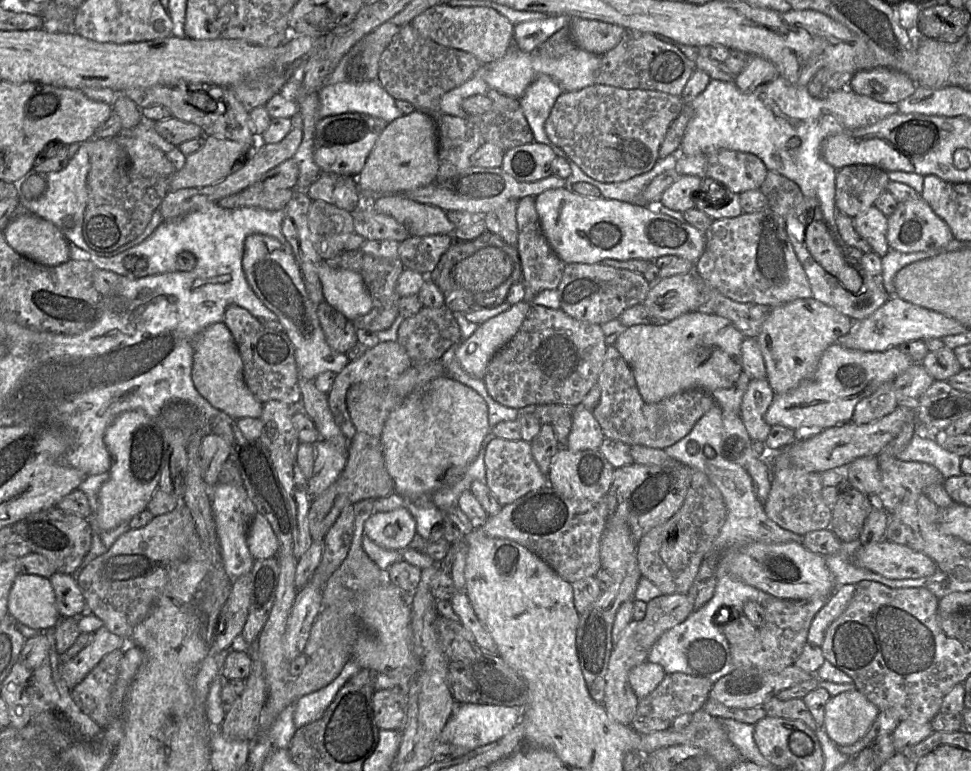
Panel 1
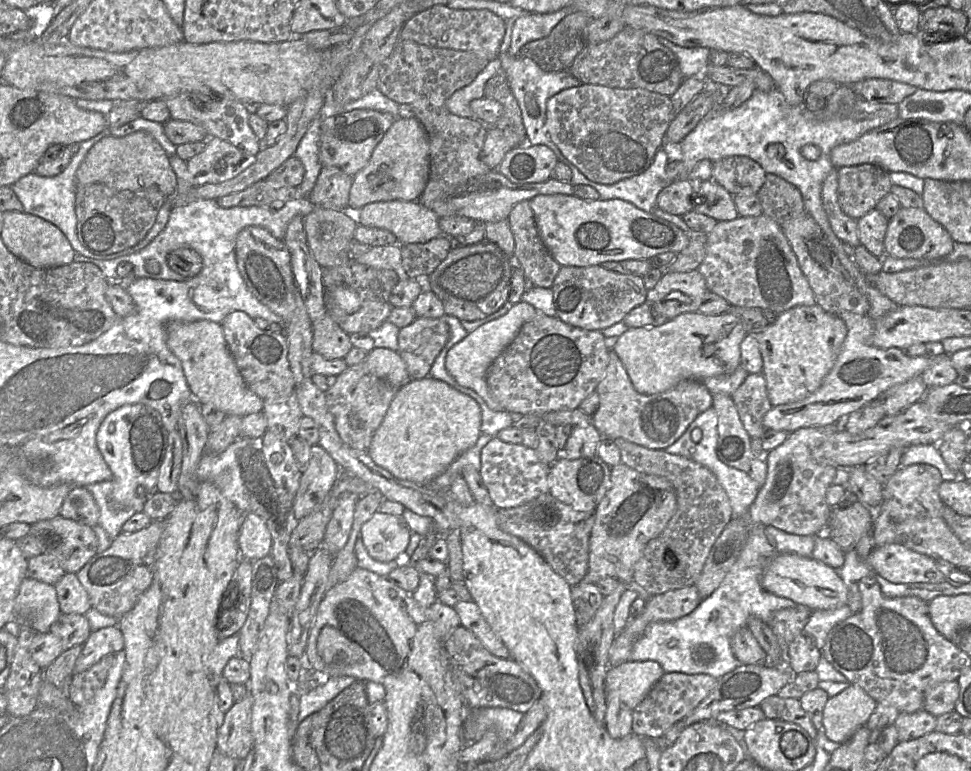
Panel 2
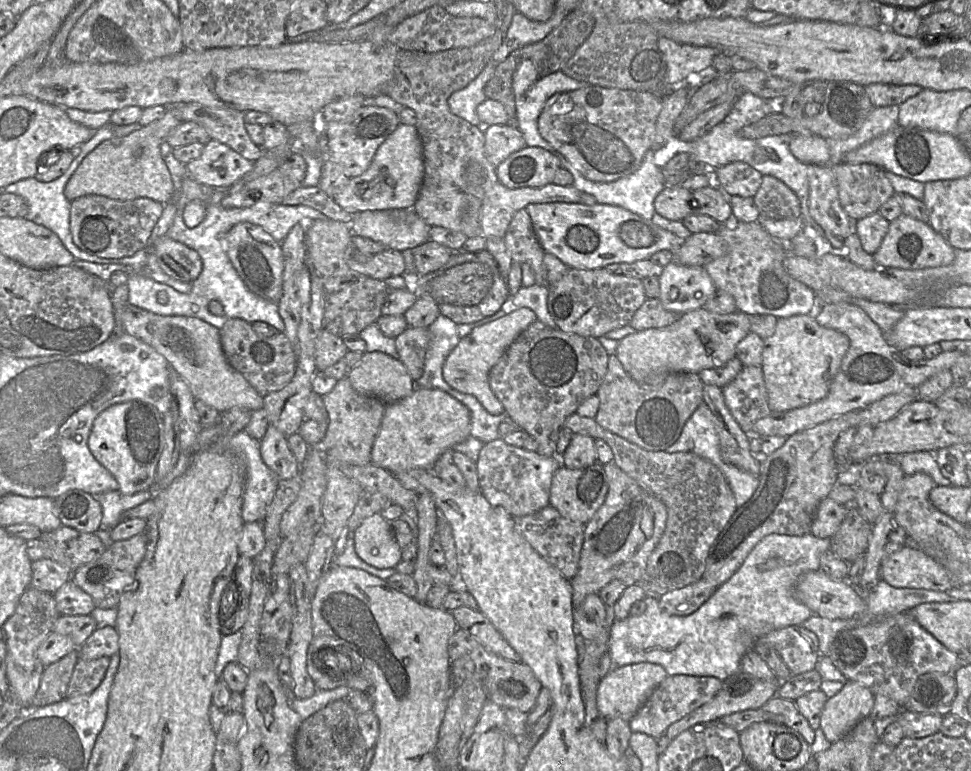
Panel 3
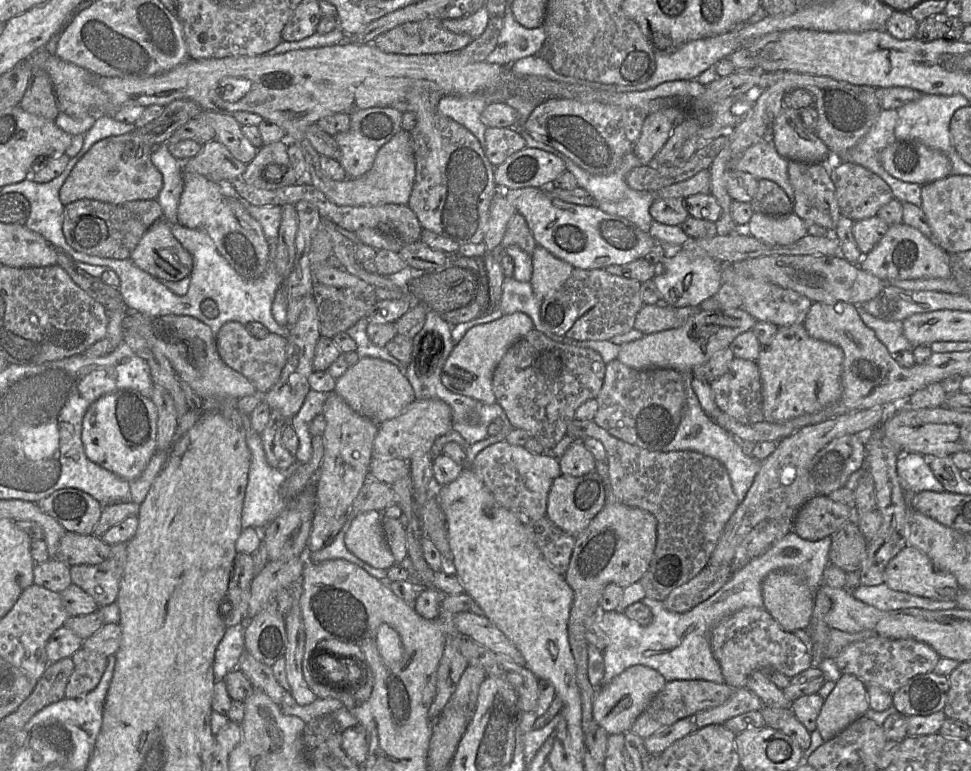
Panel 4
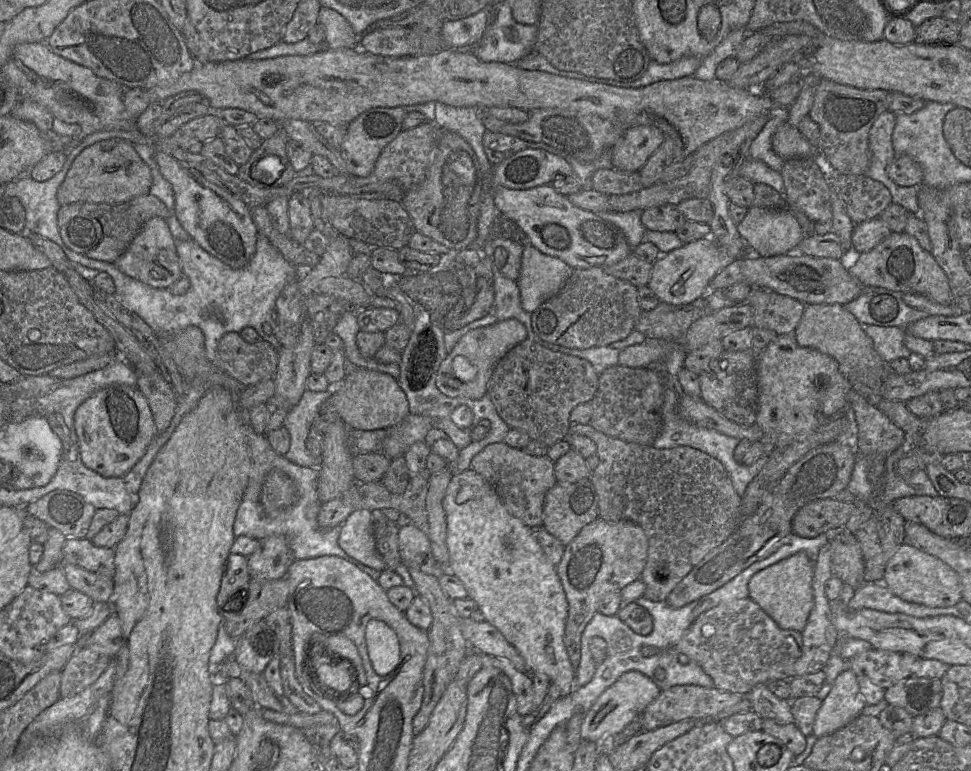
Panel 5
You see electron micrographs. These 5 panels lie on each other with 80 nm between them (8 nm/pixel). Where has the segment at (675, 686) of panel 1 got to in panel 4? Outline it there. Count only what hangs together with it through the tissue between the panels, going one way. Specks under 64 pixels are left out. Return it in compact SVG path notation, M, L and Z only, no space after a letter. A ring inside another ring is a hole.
M674 680L667 682L636 719L630 732L645 739L680 719L723 704L733 693L733 688L726 683L718 684L705 680Z

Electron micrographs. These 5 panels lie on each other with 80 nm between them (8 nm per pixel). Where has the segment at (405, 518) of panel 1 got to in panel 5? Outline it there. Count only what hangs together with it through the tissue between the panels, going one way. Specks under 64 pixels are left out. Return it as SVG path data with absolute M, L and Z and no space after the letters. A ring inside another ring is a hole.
M355 509L343 523L339 537L339 546L351 558L377 571L385 571L386 565L376 548L373 534L371 511Z

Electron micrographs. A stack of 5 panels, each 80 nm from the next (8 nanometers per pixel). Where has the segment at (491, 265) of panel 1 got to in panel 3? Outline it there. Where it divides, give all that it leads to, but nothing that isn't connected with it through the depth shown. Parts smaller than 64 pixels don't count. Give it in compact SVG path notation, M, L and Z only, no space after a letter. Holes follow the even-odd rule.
M464 262L444 270L441 274L423 283L418 294L431 297L437 304L451 304L455 306L477 305L481 314L491 316L501 309L501 306L509 297L506 280L501 276L498 264L497 271L491 269L482 262Z

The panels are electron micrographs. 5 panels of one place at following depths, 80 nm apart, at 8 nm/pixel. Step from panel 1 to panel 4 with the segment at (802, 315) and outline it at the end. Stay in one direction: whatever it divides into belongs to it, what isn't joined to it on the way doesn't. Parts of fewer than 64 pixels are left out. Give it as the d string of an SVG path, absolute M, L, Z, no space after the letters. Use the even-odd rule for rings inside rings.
M803 324L778 327L774 337L761 347L756 361L762 385L764 420L784 422L820 411L839 400L843 360L840 347L812 338Z

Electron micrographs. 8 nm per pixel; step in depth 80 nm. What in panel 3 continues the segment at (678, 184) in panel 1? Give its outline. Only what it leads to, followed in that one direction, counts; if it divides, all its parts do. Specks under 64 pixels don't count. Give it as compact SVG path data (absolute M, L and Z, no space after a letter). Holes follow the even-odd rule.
M666 186L654 201L655 212L672 221L682 221L692 214L692 191L678 186Z

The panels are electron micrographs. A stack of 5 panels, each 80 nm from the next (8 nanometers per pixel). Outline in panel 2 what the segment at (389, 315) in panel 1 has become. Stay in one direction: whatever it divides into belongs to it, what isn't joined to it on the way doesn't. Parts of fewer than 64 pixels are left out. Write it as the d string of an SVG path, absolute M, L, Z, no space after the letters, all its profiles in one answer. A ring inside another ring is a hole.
M354 258L338 266L323 268L322 283L324 286L324 305L326 312L348 334L356 332L368 333L385 323L392 312L393 306L389 296L393 287L399 281L399 274L391 269L377 269L358 262ZM333 286L347 286L354 289L361 301L361 306L354 313L346 313L339 308L329 296L327 290Z

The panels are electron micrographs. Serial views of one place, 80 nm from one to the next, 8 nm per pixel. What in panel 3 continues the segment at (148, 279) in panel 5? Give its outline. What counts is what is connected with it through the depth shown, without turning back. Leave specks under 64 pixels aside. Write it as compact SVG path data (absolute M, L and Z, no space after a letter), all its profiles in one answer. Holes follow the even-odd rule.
M166 235L159 237L151 250L162 271L173 279L192 283L202 271L198 252Z

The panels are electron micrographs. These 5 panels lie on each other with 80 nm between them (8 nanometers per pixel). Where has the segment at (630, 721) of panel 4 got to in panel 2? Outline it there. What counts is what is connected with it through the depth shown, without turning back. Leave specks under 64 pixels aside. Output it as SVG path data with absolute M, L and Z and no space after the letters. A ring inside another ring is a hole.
M627 661L610 667L605 676L606 699L618 698L634 710L665 671L655 661Z

